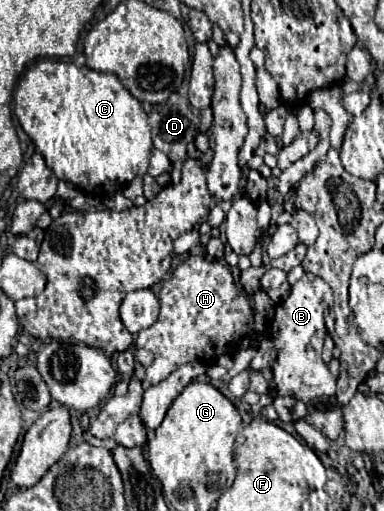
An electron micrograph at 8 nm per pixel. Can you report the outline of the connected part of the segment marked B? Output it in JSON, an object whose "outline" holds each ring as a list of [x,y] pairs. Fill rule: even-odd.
{"outline":[[[304,273],[298,283],[292,285],[288,297],[276,307],[276,361],[272,363],[274,389],[268,389],[272,397],[294,395],[296,399],[308,403],[314,397],[330,397],[336,393],[336,379],[322,361],[322,345],[326,335],[324,309],[332,303],[332,289],[320,277]]]}

